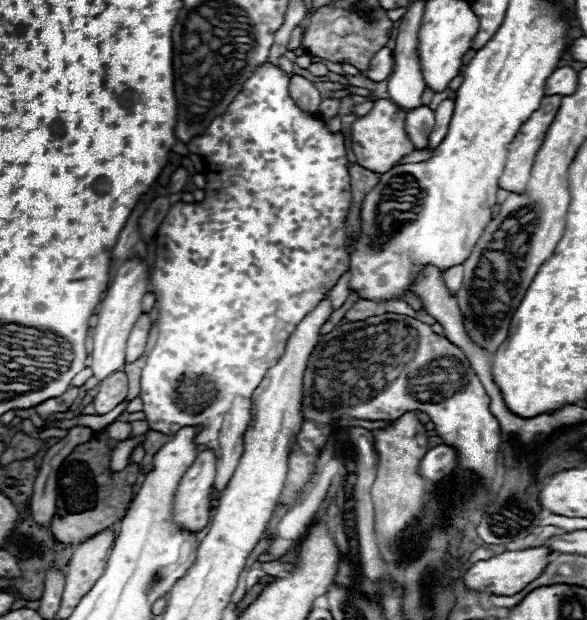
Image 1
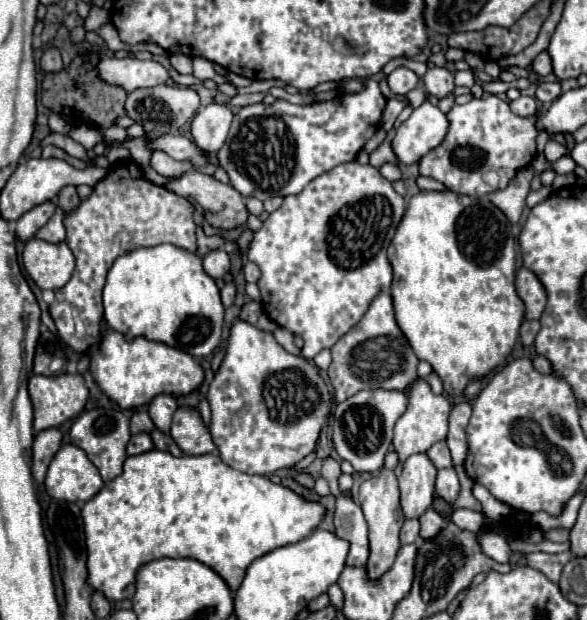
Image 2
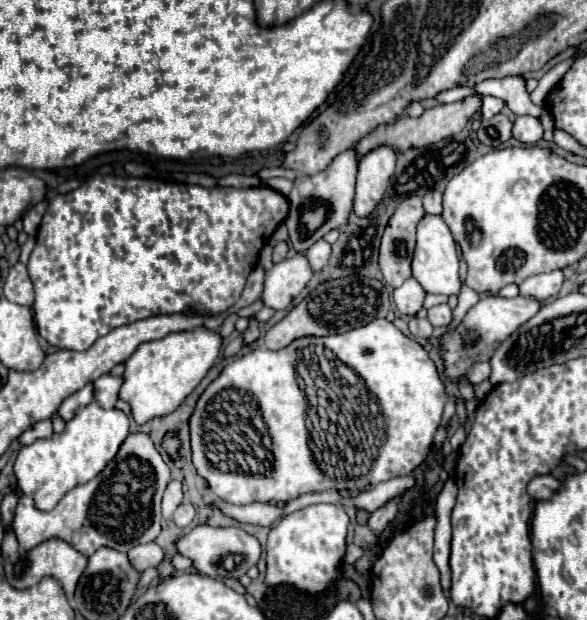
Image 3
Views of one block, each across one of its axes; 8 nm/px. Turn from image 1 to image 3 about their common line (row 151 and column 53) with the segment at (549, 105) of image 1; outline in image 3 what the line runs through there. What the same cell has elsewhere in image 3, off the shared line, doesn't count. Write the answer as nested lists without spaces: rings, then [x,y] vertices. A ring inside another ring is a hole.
[[[142,432],[130,434],[114,460],[94,480],[68,492],[52,512],[36,510],[32,498],[22,496],[14,512],[12,530],[20,548],[26,552],[50,538],[60,538],[72,544],[84,556],[92,556],[102,546],[128,552],[128,548],[132,548],[132,528],[134,546],[152,542],[160,534],[160,500],[168,486],[168,474],[168,462],[150,436]]]

